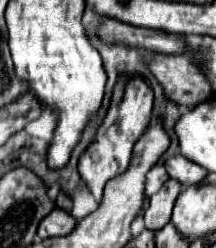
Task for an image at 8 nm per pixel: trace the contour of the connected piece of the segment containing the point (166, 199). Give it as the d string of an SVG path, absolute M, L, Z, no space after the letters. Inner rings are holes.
M174 178L166 180L162 184L162 188L150 198L148 202L148 208L144 212L144 222L146 222L146 228L148 230L154 230L158 232L160 228L164 228L168 222L170 222L170 216L172 216L172 206L174 206L174 200L178 198L178 194L182 192L182 184Z

